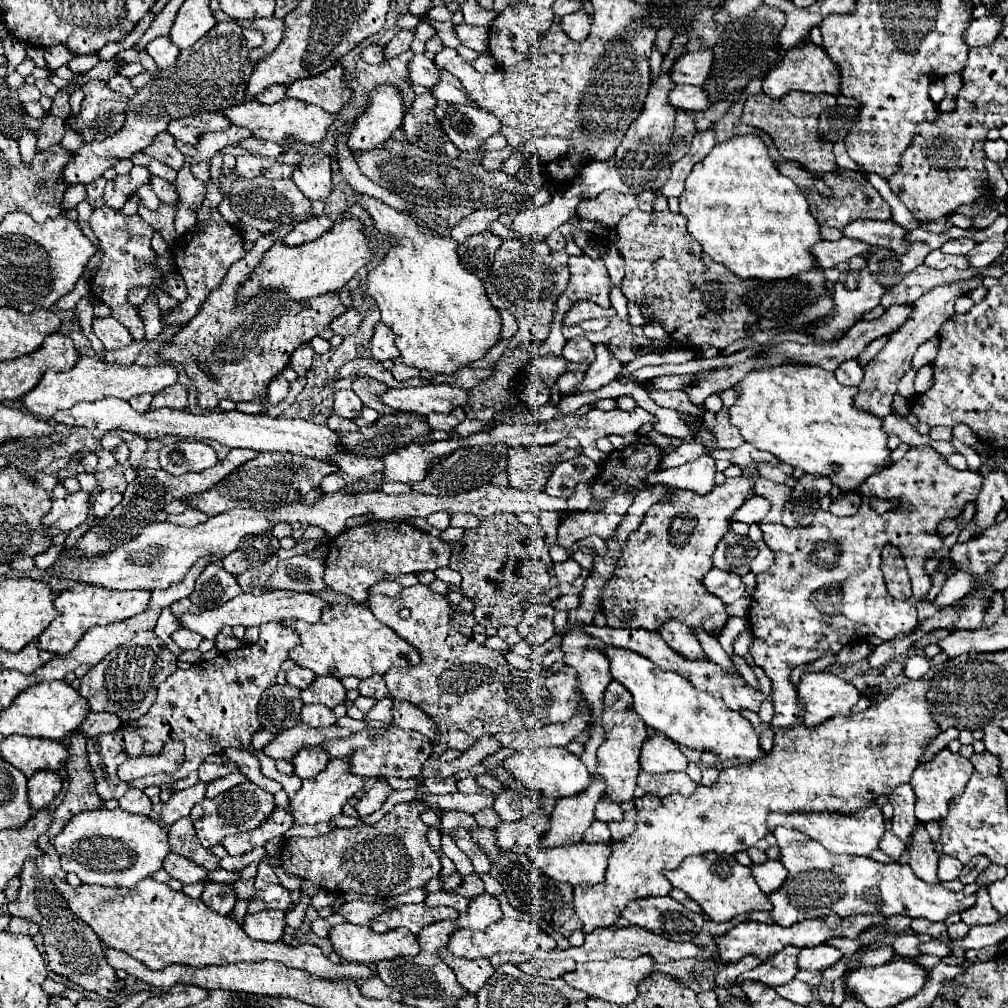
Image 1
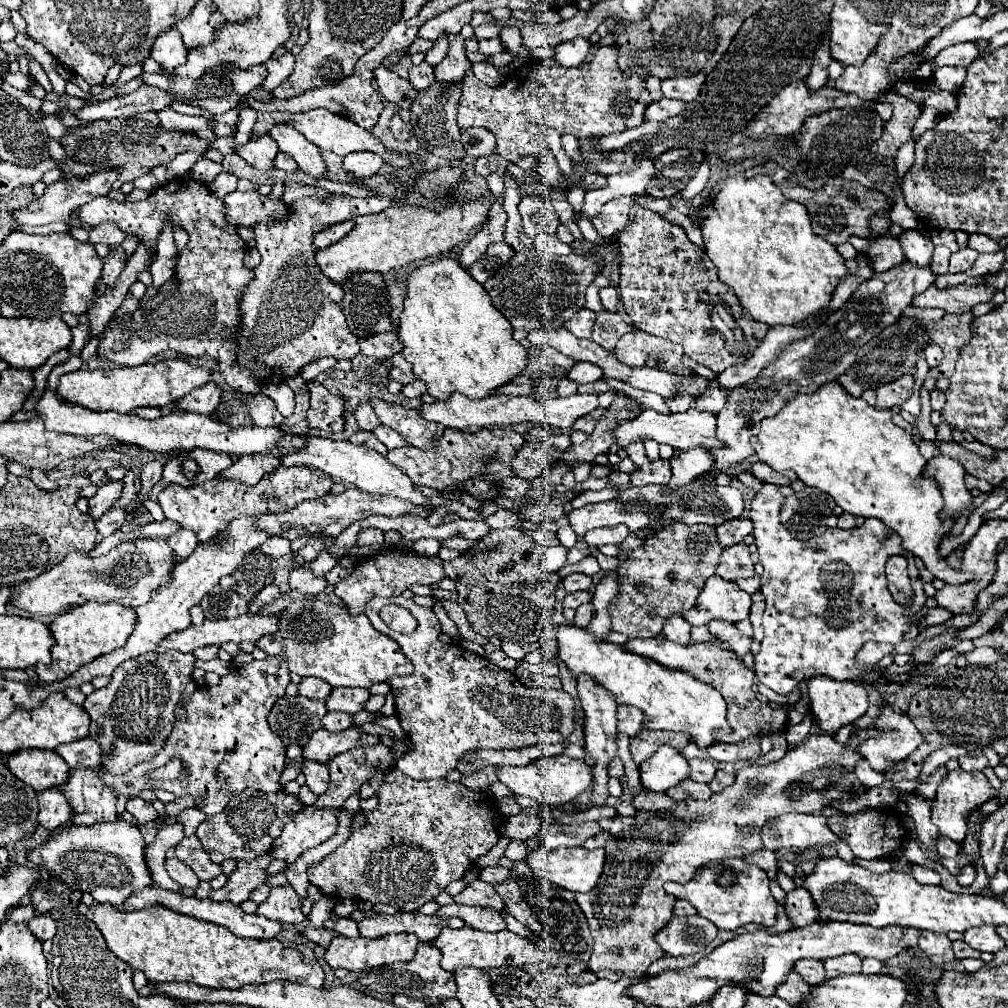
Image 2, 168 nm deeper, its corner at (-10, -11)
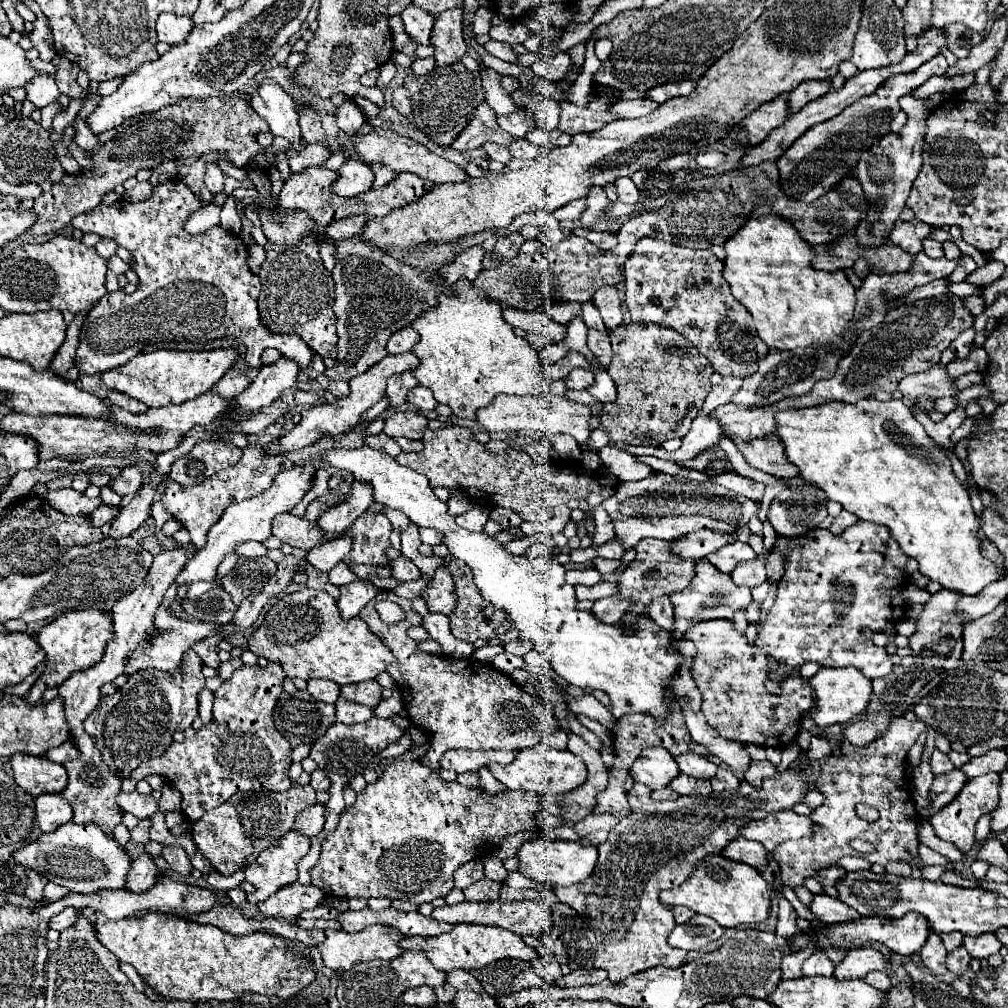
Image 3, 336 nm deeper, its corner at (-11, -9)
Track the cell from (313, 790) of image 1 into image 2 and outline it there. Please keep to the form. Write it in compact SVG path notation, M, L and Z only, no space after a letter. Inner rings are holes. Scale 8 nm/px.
M313 805L303 807L273 841L273 857L293 863L305 849L321 845L337 833L337 815L339 809L313 809Z

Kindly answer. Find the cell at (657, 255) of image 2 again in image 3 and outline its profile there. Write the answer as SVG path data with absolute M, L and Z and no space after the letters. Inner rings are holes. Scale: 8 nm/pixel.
M644 237L624 267L626 307L636 323L660 323L684 335L706 355L720 375L746 377L758 371L758 361L768 355L766 343L748 329L750 313L738 303L722 277L722 261L712 251L678 247L660 239Z

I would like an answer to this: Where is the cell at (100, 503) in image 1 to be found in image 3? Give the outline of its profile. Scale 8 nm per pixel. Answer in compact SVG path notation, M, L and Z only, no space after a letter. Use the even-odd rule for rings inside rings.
M98 507L92 515L90 515L90 521L94 523L94 527L104 527L110 519L114 519L118 515L118 509L114 507Z

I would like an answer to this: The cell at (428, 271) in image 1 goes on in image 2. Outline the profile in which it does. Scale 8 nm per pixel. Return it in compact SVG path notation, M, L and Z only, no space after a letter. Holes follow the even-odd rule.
M445 257L429 263L427 267L417 267L407 275L405 287L405 307L399 315L399 341L403 345L401 355L413 365L415 377L427 383L427 393L435 399L447 399L453 391L463 393L469 399L481 399L525 369L527 351L513 339L513 327L493 307L485 287L479 285L457 259Z

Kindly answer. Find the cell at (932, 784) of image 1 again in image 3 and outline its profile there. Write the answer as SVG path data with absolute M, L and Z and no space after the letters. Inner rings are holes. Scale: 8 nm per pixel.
M986 773L986 775L970 779L952 803L948 803L946 807L942 807L942 811L938 811L930 817L930 825L936 833L936 837L954 843L962 853L970 851L974 845L974 829L976 829L978 819L986 813L992 813L998 805L998 799L1000 799L998 789L1000 789L1000 775L998 773Z

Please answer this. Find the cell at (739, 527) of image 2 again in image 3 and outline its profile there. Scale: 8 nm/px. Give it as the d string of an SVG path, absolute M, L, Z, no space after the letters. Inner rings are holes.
M698 529L694 533L680 537L680 539L674 539L670 545L672 545L674 555L678 555L682 559L698 561L698 559L710 555L712 551L718 551L726 543L732 543L732 541L736 541L736 535L722 535L716 531Z

